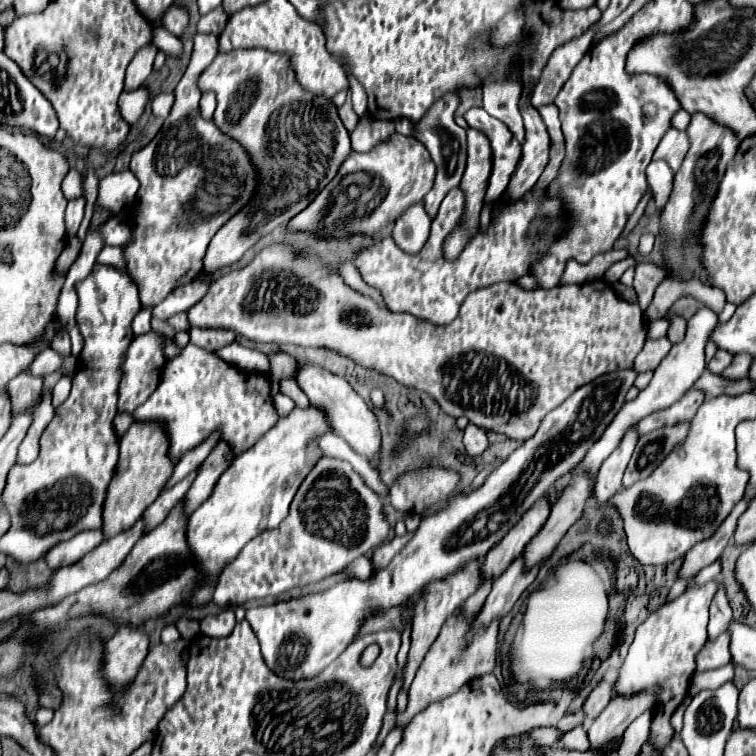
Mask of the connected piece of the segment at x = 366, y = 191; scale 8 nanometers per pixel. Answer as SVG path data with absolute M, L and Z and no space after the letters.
M400 133L390 135L388 141L378 143L368 153L350 153L340 165L336 177L316 199L286 223L288 231L302 231L320 239L348 239L364 233L374 235L382 227L394 223L412 203L420 203L434 183L436 167L428 149Z

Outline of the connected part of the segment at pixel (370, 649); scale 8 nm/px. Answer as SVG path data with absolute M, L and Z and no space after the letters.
M374 643L368 645L368 647L362 651L362 655L360 655L362 667L370 667L370 665L376 661L376 655L378 655L378 653L380 653L380 647L376 647Z

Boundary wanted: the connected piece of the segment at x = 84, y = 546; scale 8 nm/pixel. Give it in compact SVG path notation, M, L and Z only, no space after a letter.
M98 529L82 531L82 533L74 535L72 539L62 541L56 547L52 547L44 559L50 569L56 569L62 565L76 563L80 557L84 557L88 551L92 551L100 543L102 543L102 531L98 531Z

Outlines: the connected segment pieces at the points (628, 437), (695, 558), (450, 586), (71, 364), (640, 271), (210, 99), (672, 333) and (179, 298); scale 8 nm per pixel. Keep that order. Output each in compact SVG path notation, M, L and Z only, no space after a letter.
M632 427L624 435L624 439L616 447L616 451L612 451L612 455L602 463L594 489L592 489L592 495L598 501L598 505L604 505L612 495L616 495L622 489L622 475L624 475L624 469L630 461L634 447L636 447L636 441L638 441L638 433L636 433L636 427Z
M742 499L742 501L732 509L732 513L728 515L728 519L718 527L718 531L716 531L710 539L706 539L704 543L694 545L694 547L686 553L686 557L684 557L684 561L682 561L682 567L680 567L680 571L678 571L678 579L692 579L702 567L706 567L706 565L714 563L716 559L720 559L720 555L722 555L722 551L726 549L730 537L734 535L736 521L738 521L738 517L742 515L744 509L746 509L746 499Z
M472 561L464 569L456 571L454 575L448 575L446 579L428 583L424 587L424 597L414 607L414 617L412 617L412 645L410 645L410 651L408 651L406 665L402 669L402 679L404 679L402 681L402 689L404 691L408 691L412 679L416 677L416 671L418 671L420 663L424 661L424 657L426 657L426 653L430 649L430 645L436 641L436 635L440 635L440 627L478 589L478 585L480 585L480 561Z
M50 347L44 349L42 353L36 355L36 359L28 365L28 373L32 375L50 375L52 371L56 369L62 369L62 373L70 373L72 369L76 369L76 363L78 359L76 357L70 357L70 359L62 359L56 351L52 351Z
M638 263L636 265L636 273L634 273L634 287L638 291L638 303L642 307L642 311L648 307L654 289L658 287L658 283L666 277L666 271L658 265L652 263Z
M202 93L202 99L200 99L200 111L204 115L204 119L212 119L214 115L214 109L216 109L216 97L214 93Z
M672 317L670 321L672 321L672 327L668 331L668 339L670 343L680 343L686 335L686 321L682 317Z
M196 279L184 287L178 287L172 291L172 295L168 295L162 303L158 303L154 309L152 309L152 315L156 319L168 319L180 311L188 311L192 305L196 305L202 295L206 295L210 283L204 281L204 279Z

